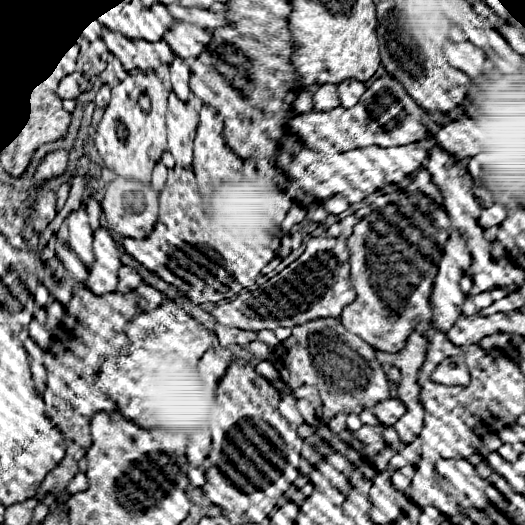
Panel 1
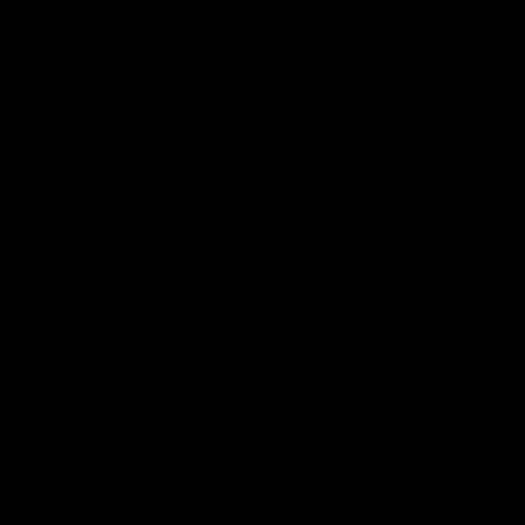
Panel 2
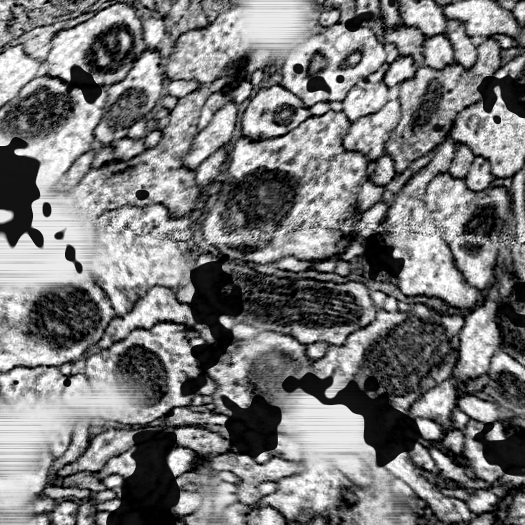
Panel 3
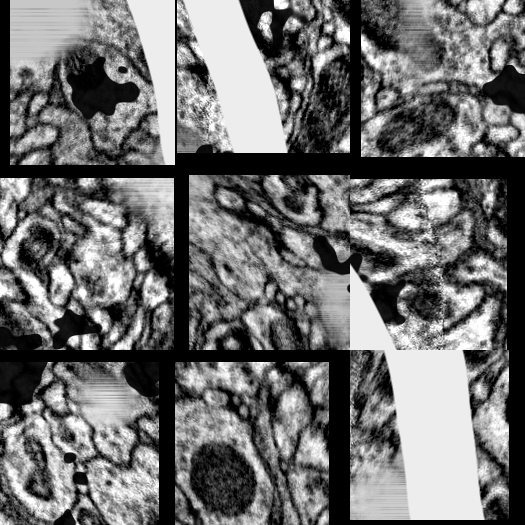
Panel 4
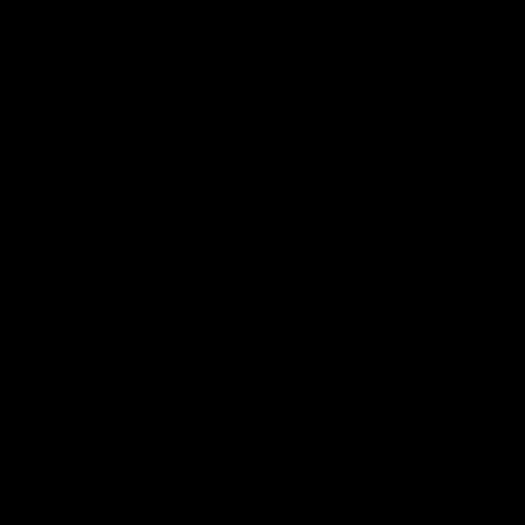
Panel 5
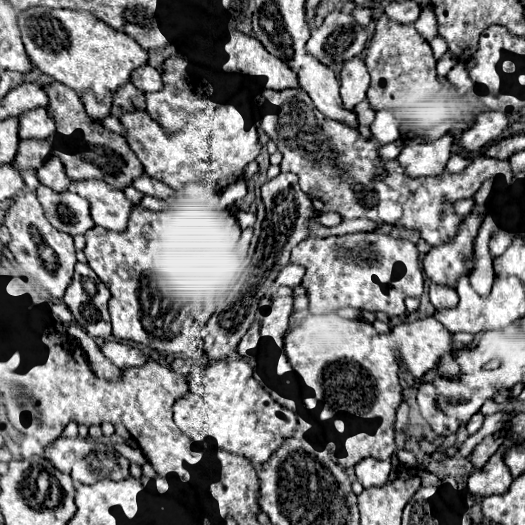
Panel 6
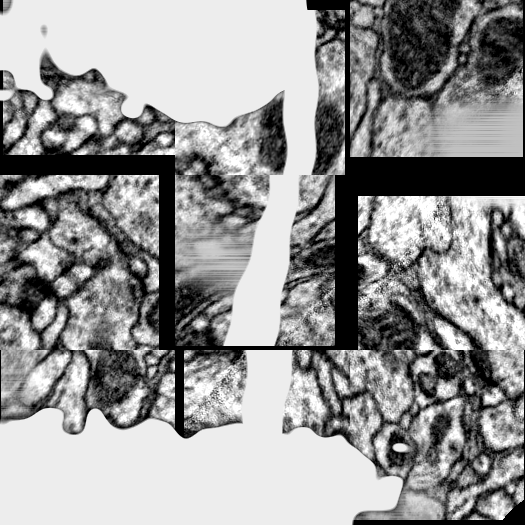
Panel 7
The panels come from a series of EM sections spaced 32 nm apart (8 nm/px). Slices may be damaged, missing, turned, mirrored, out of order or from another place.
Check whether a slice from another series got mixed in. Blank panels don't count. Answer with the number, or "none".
none

